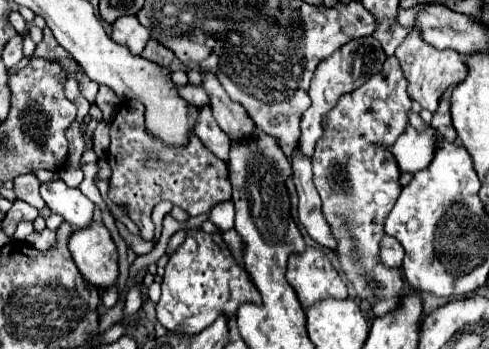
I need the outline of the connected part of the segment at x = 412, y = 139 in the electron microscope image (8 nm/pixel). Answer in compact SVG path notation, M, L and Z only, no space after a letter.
M411 125L405 129L405 133L389 149L397 157L397 163L401 165L403 173L405 171L415 173L429 165L429 161L433 157L435 137L437 137L437 133L431 127L423 133L415 131Z

